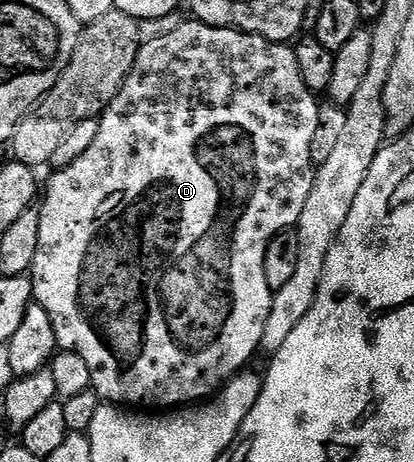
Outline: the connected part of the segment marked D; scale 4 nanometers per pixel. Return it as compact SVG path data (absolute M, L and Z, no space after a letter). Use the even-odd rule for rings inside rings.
M183 21L171 33L163 33L154 39L145 39L139 53L135 57L135 65L123 81L123 89L111 101L107 110L99 116L99 137L95 137L92 145L87 145L87 153L79 157L79 161L71 161L61 171L50 174L49 184L44 184L43 194L39 199L41 216L39 217L39 249L35 253L35 261L31 278L33 281L33 297L36 306L47 309L47 317L51 317L51 325L55 325L55 337L58 348L62 351L74 351L83 357L87 369L91 369L92 390L97 392L98 399L109 405L120 405L125 409L180 409L186 405L196 404L217 394L234 375L246 370L253 359L253 354L261 351L263 333L267 325L267 317L271 313L274 291L267 285L267 277L263 273L263 257L267 257L267 245L281 231L296 228L299 217L303 213L303 205L307 205L307 197L311 197L311 185L315 178L315 164L311 161L311 140L315 133L315 124L319 122L321 103L318 96L307 89L303 81L303 73L299 73L297 52L289 43L272 43L258 35L248 35L246 31L235 31L231 27L212 27L206 23Z

